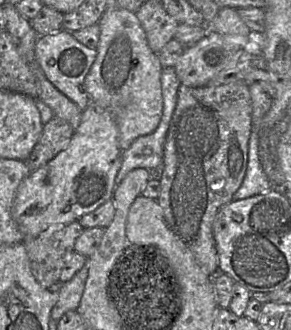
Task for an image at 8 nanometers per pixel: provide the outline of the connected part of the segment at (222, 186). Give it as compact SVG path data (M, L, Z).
M242 81L226 85L191 88L180 85L163 147L161 191L157 198L163 217L176 238L193 254L201 270L214 278L218 272L218 253L213 236L213 222L222 206L233 199L248 166L248 145L252 129L252 104L249 87Z

